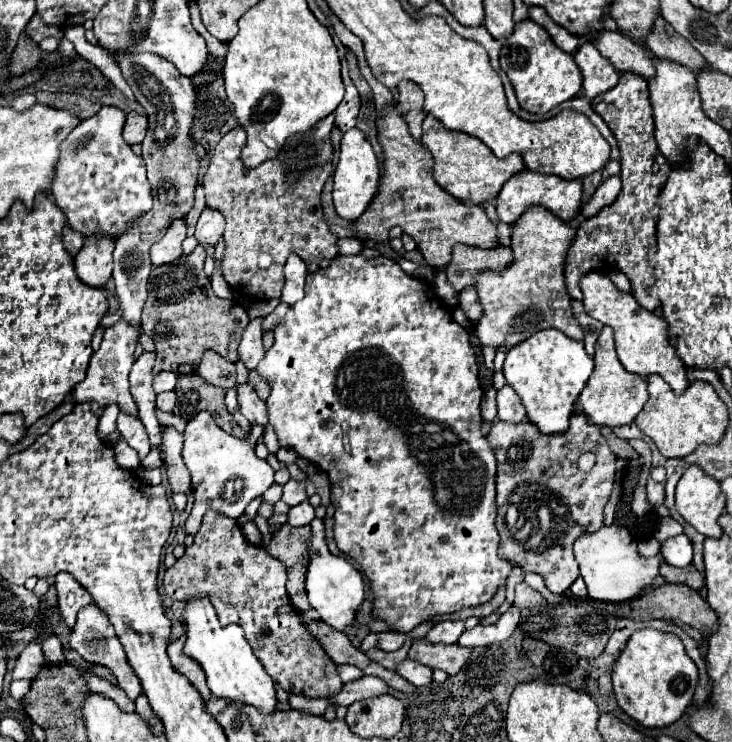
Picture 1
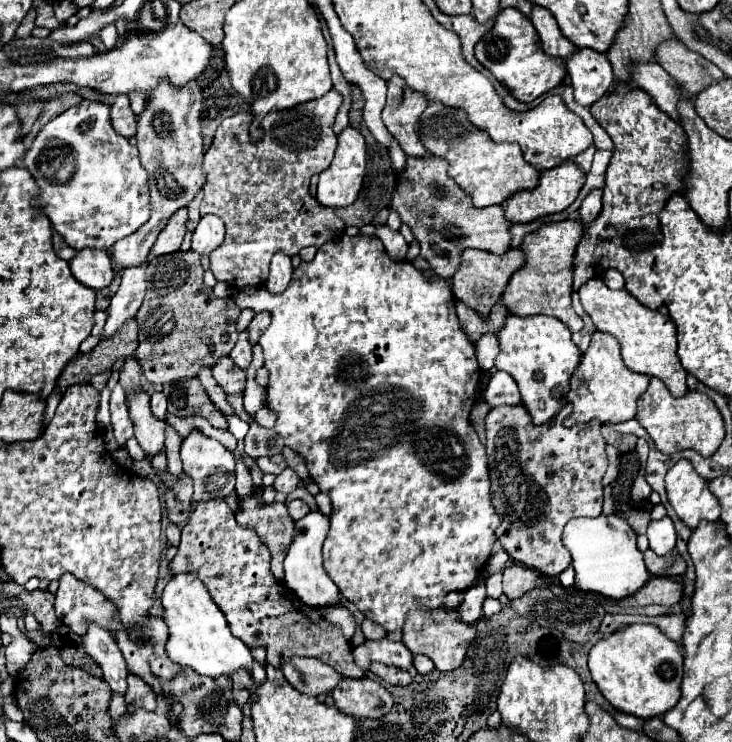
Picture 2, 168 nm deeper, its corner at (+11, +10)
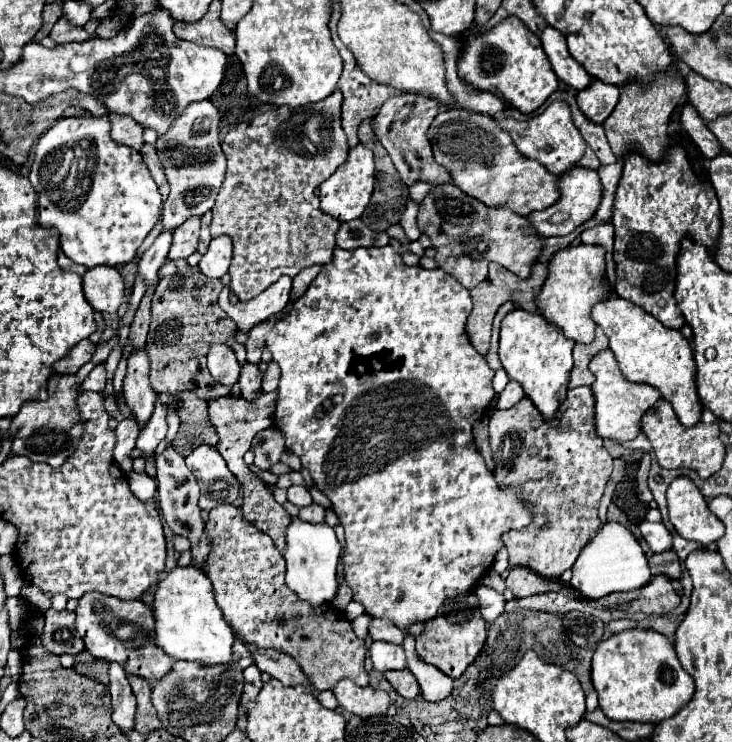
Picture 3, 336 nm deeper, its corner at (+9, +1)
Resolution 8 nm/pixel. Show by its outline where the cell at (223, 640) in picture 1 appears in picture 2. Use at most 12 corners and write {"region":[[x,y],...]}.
{"region":[[196,574],[164,588],[166,652],[208,678],[252,670]]}

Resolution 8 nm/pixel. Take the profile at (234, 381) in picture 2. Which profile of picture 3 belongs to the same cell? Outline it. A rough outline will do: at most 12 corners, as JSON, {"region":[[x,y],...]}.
{"region":[[212,345],[208,369],[222,385],[234,385],[240,363],[228,345]]}

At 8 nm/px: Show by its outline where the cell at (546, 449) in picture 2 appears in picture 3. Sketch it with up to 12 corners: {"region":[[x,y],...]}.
{"region":[[590,387],[556,419],[524,397],[490,417],[496,479],[534,521],[510,565],[558,579],[600,529],[612,457]]}

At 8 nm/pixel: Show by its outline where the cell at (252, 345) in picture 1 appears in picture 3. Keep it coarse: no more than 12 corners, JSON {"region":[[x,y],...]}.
{"region":[[246,363],[240,371],[240,393],[254,401],[262,393],[258,365]]}

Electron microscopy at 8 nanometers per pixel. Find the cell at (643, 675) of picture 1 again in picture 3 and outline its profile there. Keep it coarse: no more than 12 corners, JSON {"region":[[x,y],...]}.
{"region":[[658,631],[604,639],[592,683],[612,721],[660,723],[694,693]]}

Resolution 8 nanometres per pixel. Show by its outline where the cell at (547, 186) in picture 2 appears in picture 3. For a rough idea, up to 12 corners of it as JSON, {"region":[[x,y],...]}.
{"region":[[572,167],[560,199],[528,219],[542,237],[568,235],[598,211],[596,171]]}

